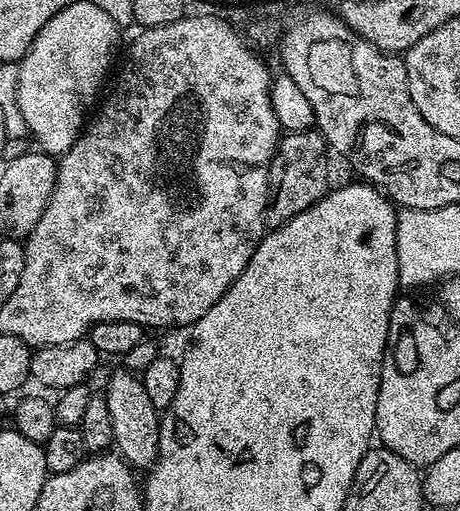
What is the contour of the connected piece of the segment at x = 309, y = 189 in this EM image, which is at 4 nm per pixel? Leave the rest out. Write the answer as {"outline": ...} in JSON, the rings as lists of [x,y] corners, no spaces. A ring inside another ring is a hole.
{"outline":[[[311,127],[299,133],[286,133],[278,142],[278,152],[270,160],[270,202],[266,204],[267,230],[279,229],[288,219],[300,215],[331,188],[330,165],[326,162],[326,138]]]}

